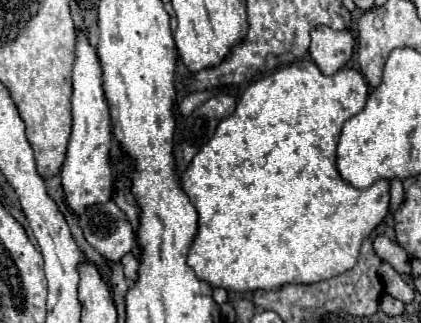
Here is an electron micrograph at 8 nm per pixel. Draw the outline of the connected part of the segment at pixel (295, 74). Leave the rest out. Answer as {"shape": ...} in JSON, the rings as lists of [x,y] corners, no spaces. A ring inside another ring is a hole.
{"shape":[[[326,26],[314,28],[310,32],[310,36],[312,36],[312,44],[310,44],[310,56],[312,56],[312,60],[292,62],[292,64],[288,64],[288,66],[284,66],[280,70],[274,70],[268,76],[258,78],[254,84],[250,84],[250,88],[244,90],[244,96],[238,100],[238,106],[236,106],[234,114],[228,116],[228,118],[224,118],[218,124],[214,136],[192,158],[190,166],[184,172],[180,172],[180,186],[182,186],[182,190],[186,192],[186,196],[190,198],[190,202],[194,204],[194,208],[198,212],[198,234],[196,234],[192,246],[190,246],[188,264],[194,268],[196,276],[200,280],[208,282],[212,288],[224,288],[224,290],[234,290],[234,292],[280,290],[280,286],[286,286],[286,284],[312,284],[312,282],[334,278],[334,276],[350,270],[358,262],[358,254],[360,254],[360,246],[362,246],[364,238],[368,238],[370,232],[388,214],[390,184],[386,180],[378,180],[368,190],[356,190],[348,182],[344,182],[340,178],[338,170],[336,170],[336,144],[338,144],[342,126],[344,126],[344,122],[348,118],[352,118],[354,114],[358,114],[364,108],[366,98],[368,98],[368,84],[364,82],[364,76],[358,70],[340,70],[352,58],[354,38],[350,36],[348,30],[334,32],[332,28],[326,28]]]}

